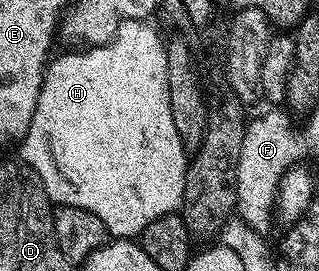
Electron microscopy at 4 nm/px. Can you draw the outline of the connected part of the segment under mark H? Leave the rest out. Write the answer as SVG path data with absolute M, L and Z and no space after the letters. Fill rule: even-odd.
M124 19L119 25L117 36L110 43L101 47L73 49L70 55L61 55L52 60L45 68L45 80L39 93L39 101L35 113L31 117L31 129L27 129L25 140L19 145L20 158L39 177L44 179L46 188L51 189L54 204L63 207L87 209L87 213L95 213L99 221L103 221L106 232L113 237L140 236L151 221L159 221L159 217L172 215L185 202L185 178L189 168L190 156L187 154L183 141L175 129L175 121L171 118L171 97L167 97L167 53L166 40L152 27L152 22L143 19Z

